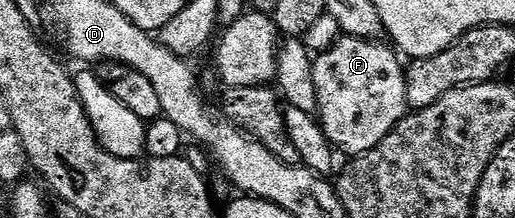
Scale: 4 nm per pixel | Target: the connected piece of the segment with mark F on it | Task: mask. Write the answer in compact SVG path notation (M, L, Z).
M343 35L327 52L319 52L314 56L314 81L318 99L316 115L331 144L339 153L347 152L350 158L362 156L368 150L380 146L380 142L384 142L390 131L408 115L403 61L389 43L382 43L364 40L361 36Z

